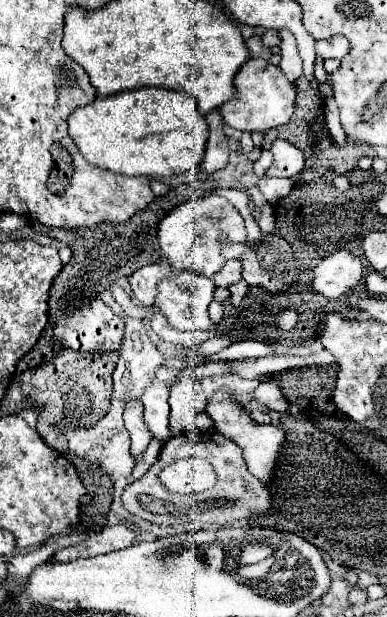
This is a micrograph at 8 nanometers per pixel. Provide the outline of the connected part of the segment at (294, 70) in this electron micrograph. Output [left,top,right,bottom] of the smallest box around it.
[279,31,301,83]

